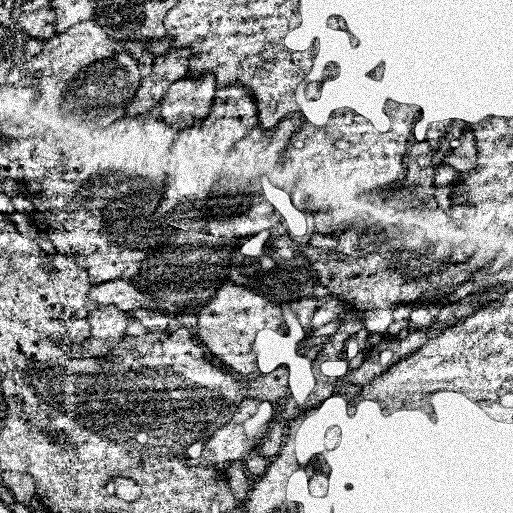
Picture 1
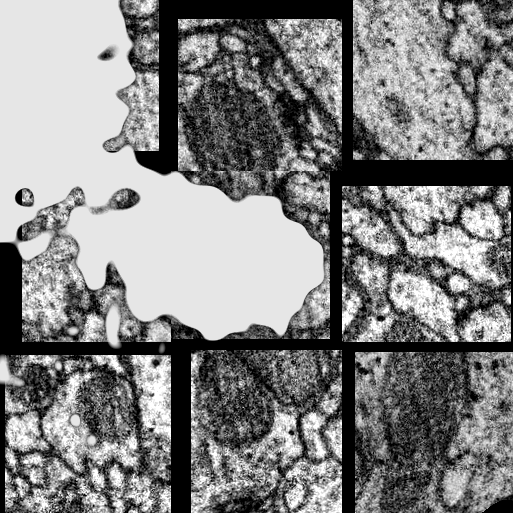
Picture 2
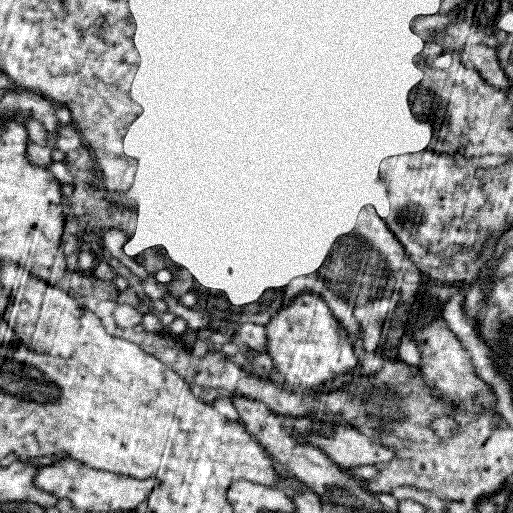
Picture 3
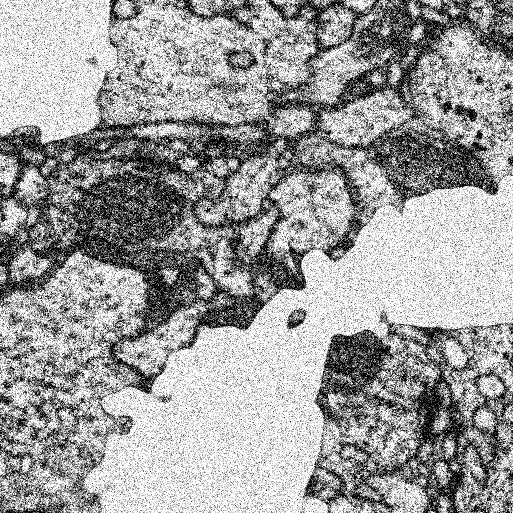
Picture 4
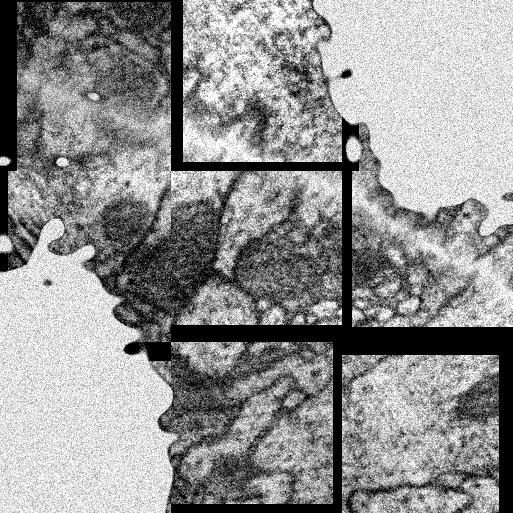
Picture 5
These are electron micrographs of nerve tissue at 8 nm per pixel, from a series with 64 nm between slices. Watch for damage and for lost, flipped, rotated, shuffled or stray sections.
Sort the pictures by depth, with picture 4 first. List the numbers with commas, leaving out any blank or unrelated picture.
4, 2, 1, 5, 3

